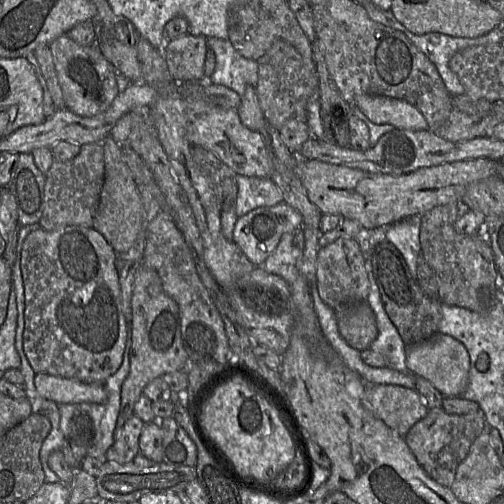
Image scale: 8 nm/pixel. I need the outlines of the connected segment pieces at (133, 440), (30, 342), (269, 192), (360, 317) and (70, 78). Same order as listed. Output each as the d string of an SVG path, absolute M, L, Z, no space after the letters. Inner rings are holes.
M133 415L124 424L118 439L106 452L106 459L119 464L133 461L140 452L139 439L145 423L137 415Z
M66 226L53 231L41 227L30 232L21 249L25 294L24 353L35 374L104 383L123 362L127 322L122 311L116 252L94 228Z
M236 175L237 197L235 213L237 217L257 207L270 207L283 202L283 194L270 178Z
M367 301L343 304L334 314L340 335L352 348L365 350L376 339L376 316Z
M62 35L49 44L66 109L82 117L92 117L106 111L121 90L113 65L97 44L81 46Z

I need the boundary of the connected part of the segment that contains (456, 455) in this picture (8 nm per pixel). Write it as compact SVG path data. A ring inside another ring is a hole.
M441 407L428 409L426 416L409 430L404 439L423 470L437 483L450 488L457 467L485 428L485 416L481 409L465 415L455 415L446 413Z

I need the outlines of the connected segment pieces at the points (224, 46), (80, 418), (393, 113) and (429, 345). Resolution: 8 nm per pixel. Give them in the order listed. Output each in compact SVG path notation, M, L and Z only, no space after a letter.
M207 38L207 46L215 55L215 68L207 82L226 86L240 97L248 86L256 87L258 81L258 64L256 61L240 55L228 39Z
M58 404L60 413L60 429L65 439L66 446L62 449L68 465L75 470L81 469L81 461L91 449L94 438L94 425L91 417L86 412L80 412L80 404Z
M362 94L353 105L375 124L391 124L397 129L425 131L428 129L424 115L405 100Z
M438 332L429 340L406 347L407 371L428 380L443 397L461 397L468 384L470 358L465 346L455 338Z

